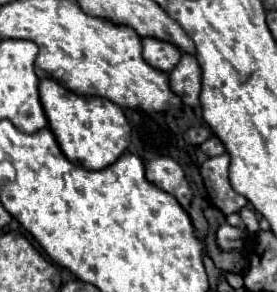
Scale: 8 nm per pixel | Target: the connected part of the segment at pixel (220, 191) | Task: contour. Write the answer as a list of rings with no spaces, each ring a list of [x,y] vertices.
[[[227,153],[209,157],[201,165],[201,175],[207,187],[209,199],[221,213],[225,215],[239,213],[249,203],[243,195],[233,191],[233,187],[229,185],[229,155]]]

